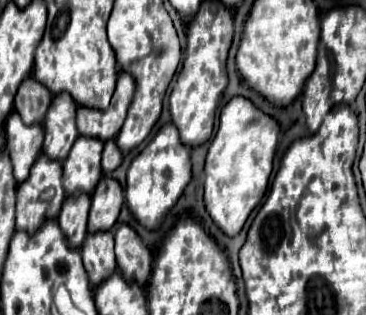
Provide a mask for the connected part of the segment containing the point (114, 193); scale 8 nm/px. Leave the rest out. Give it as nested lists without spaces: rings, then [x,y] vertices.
[[[102,177],[98,187],[92,193],[92,207],[88,217],[88,231],[110,231],[120,215],[120,209],[124,205],[124,191],[118,185],[116,179]]]

